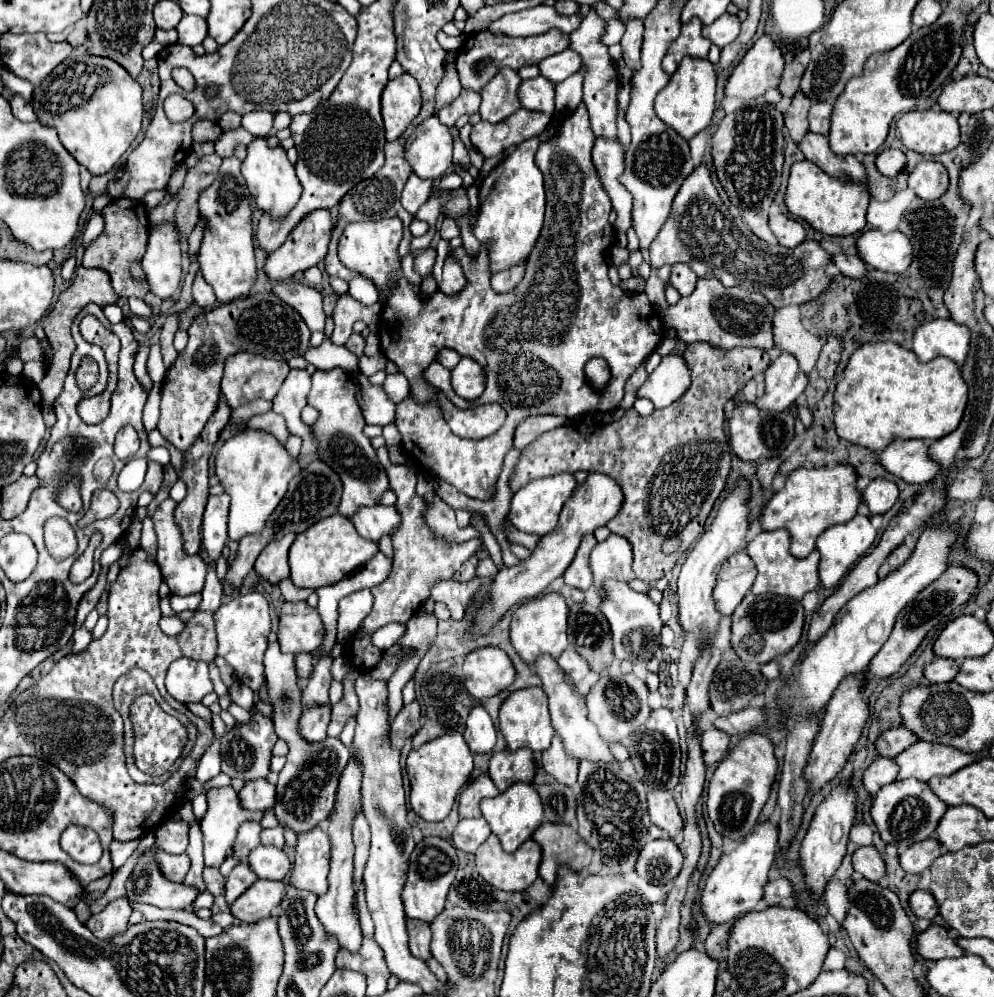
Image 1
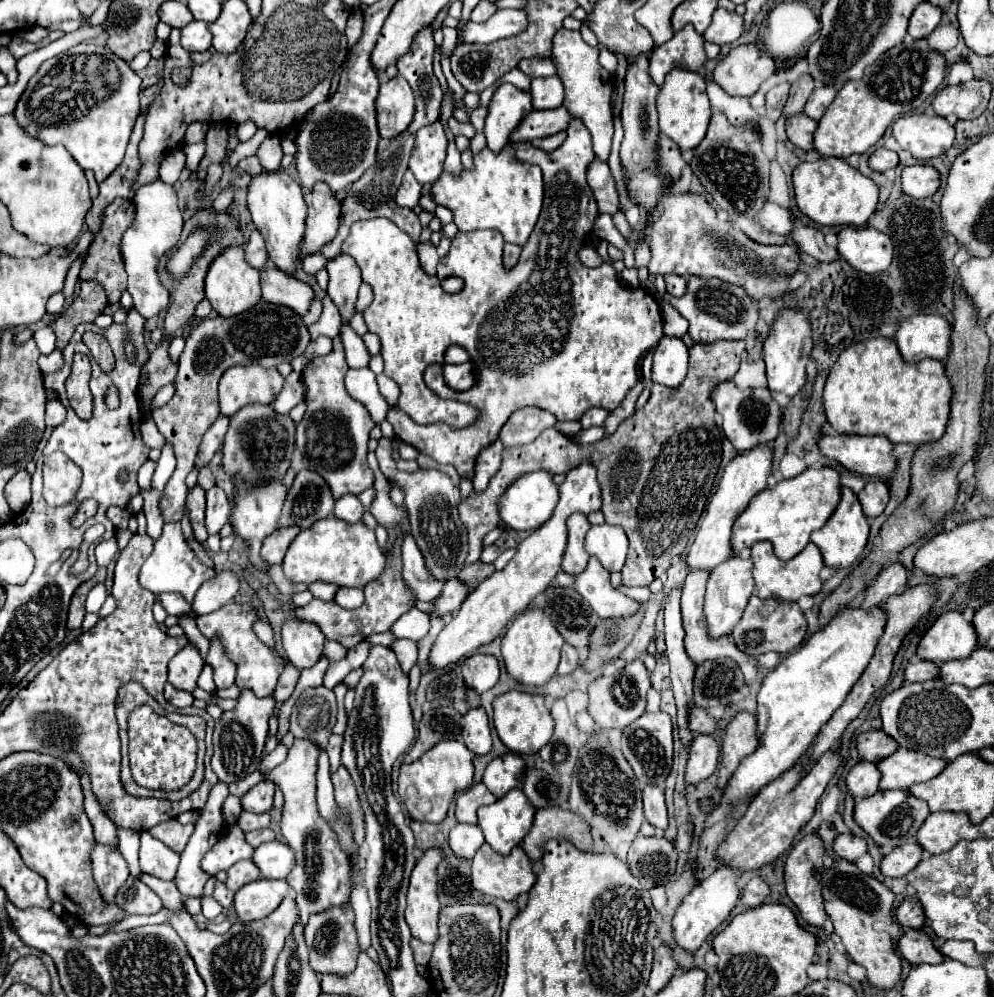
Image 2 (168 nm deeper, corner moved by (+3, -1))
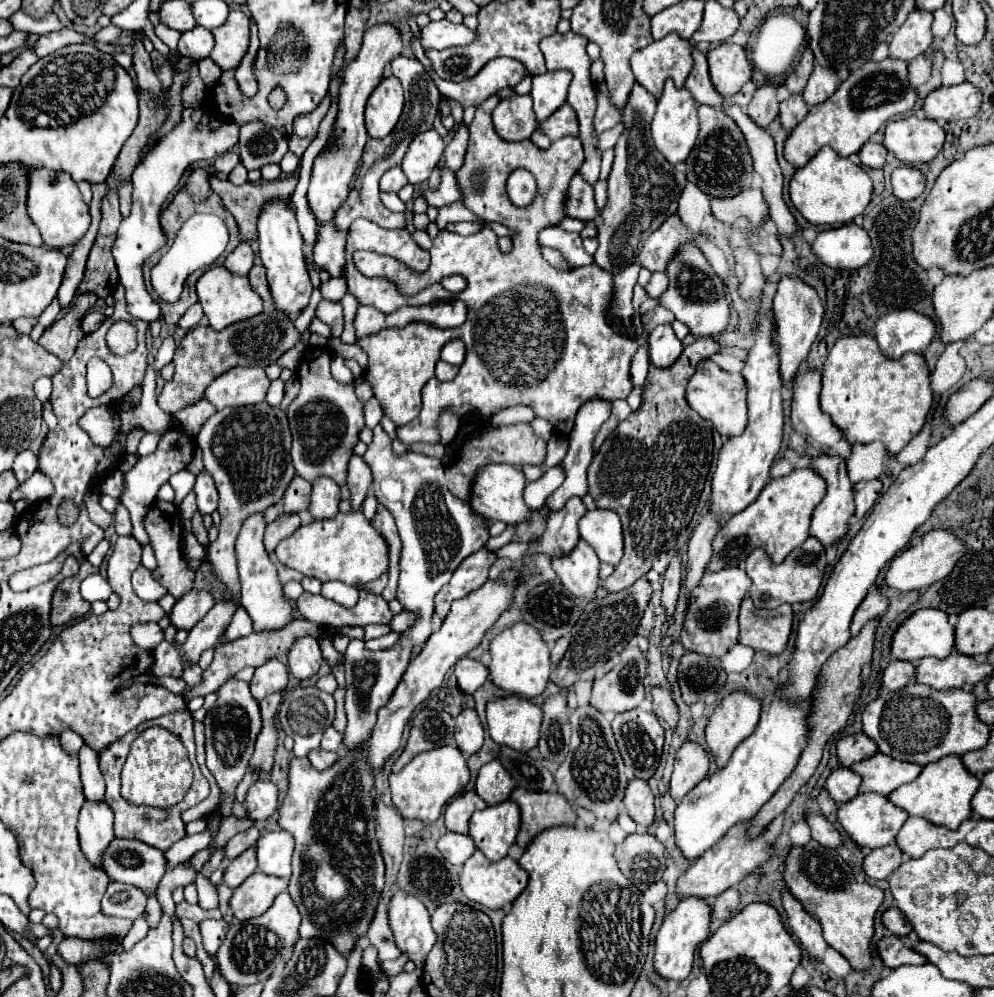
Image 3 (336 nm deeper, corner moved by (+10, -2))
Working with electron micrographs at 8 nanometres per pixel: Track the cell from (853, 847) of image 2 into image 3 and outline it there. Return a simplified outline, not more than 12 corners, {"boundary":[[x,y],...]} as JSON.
{"boundary":[[806,816],[812,838],[840,848],[840,832],[824,816]]}

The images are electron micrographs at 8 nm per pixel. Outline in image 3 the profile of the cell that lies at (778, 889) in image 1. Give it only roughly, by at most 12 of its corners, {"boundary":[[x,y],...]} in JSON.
{"boundary":[[736,888],[722,892],[712,916],[728,920],[740,904]]}

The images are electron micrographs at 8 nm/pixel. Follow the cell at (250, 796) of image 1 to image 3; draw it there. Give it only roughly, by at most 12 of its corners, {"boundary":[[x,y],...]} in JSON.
{"boundary":[[258,780],[244,806],[252,820],[272,816],[278,790],[270,780]]}

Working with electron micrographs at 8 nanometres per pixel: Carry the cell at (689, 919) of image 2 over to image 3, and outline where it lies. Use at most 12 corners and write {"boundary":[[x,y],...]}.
{"boundary":[[684,898],[664,918],[654,966],[684,980],[710,934],[710,900]]}

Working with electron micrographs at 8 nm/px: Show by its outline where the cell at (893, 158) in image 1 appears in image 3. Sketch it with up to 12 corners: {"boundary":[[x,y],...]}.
{"boundary":[[866,142],[858,158],[866,168],[884,168],[884,144]]}

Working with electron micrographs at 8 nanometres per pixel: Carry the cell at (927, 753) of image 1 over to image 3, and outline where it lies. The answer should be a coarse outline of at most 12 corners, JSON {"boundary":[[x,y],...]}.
{"boundary":[[880,752],[850,768],[860,792],[892,794],[916,780],[922,766]]}

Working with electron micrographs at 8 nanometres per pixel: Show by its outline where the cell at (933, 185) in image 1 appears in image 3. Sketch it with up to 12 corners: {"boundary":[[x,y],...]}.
{"boundary":[[914,166],[892,172],[894,194],[914,200],[924,192],[926,178]]}

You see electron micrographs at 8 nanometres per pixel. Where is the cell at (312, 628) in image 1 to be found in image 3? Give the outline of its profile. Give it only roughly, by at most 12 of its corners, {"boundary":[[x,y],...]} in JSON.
{"boundary":[[298,638],[288,652],[290,672],[312,678],[324,658],[316,638]]}

